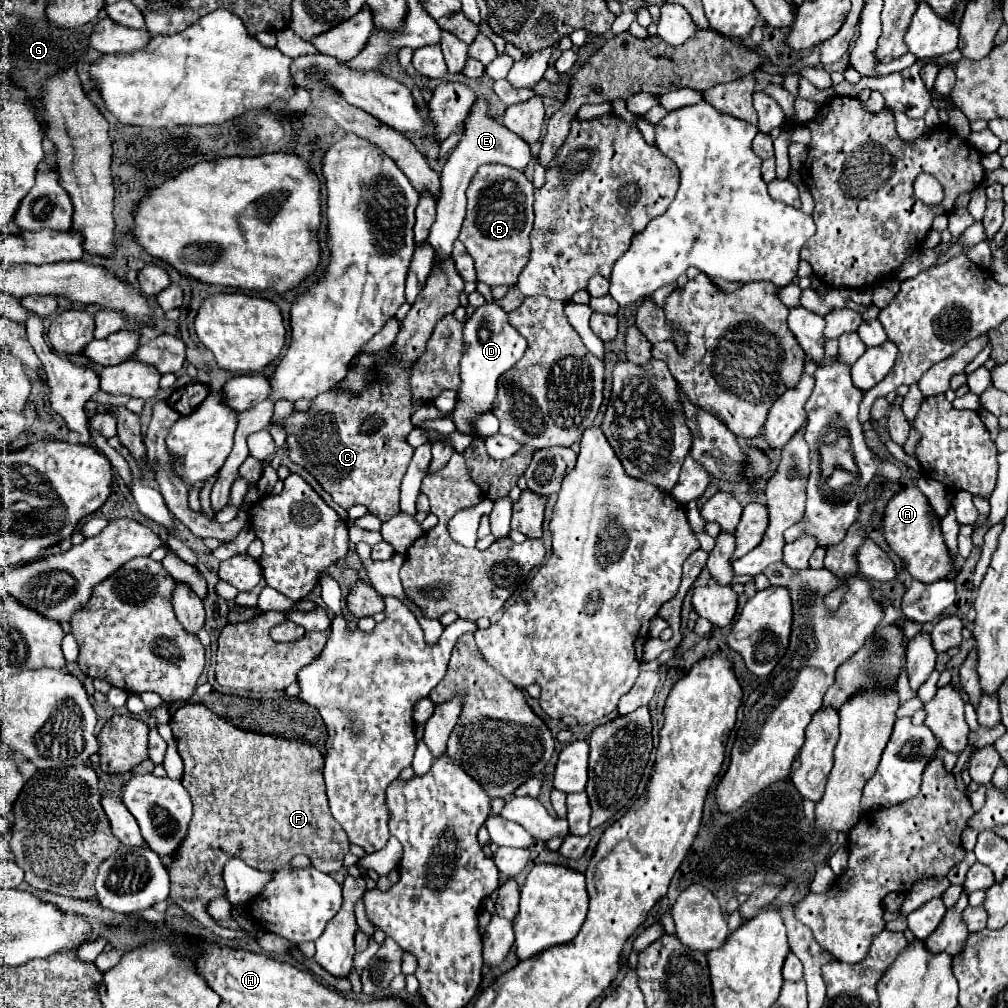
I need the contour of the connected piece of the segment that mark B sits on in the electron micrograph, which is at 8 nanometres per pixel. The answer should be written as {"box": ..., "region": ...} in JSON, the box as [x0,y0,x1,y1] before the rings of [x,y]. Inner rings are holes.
{"box":[458,164,534,286],"region":[[[484,164],[472,176],[466,190],[466,218],[458,240],[466,246],[476,264],[478,280],[488,286],[514,286],[530,260],[530,230],[534,186],[524,172],[502,164]]]}

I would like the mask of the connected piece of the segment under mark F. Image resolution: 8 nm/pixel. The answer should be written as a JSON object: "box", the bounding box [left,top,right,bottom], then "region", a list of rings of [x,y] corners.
{"box":[168,704,350,940],"region":[[[186,704],[178,708],[170,720],[170,728],[178,742],[178,754],[184,760],[182,786],[188,790],[194,804],[194,816],[188,826],[188,834],[172,858],[168,870],[172,880],[170,900],[186,914],[196,918],[202,926],[210,928],[216,936],[230,940],[232,932],[218,926],[216,920],[206,912],[206,904],[212,898],[226,894],[222,866],[228,858],[242,858],[248,866],[266,872],[280,870],[280,866],[298,854],[308,856],[312,866],[324,874],[334,874],[342,868],[342,852],[344,856],[348,854],[350,842],[342,826],[328,810],[328,798],[324,794],[322,780],[324,756],[312,744],[240,730],[210,712],[204,704]]]}

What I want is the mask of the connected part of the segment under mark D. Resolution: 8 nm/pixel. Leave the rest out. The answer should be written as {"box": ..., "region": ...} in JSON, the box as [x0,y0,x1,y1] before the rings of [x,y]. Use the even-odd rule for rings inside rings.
{"box":[452,302,526,438],"region":[[[498,302],[484,304],[476,308],[470,320],[464,324],[464,358],[460,360],[460,386],[456,390],[456,406],[452,410],[452,422],[458,432],[470,434],[472,438],[478,436],[476,432],[476,418],[484,412],[490,412],[496,398],[496,382],[498,378],[510,370],[524,354],[526,342],[524,338],[506,322],[508,312],[504,312]]]}

